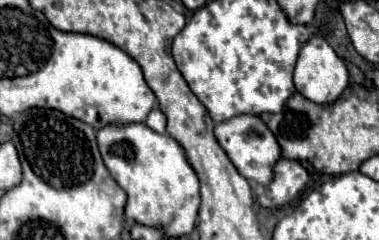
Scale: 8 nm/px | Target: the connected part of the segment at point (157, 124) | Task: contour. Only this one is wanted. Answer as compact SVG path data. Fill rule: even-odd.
M154 107L154 109L150 111L148 119L146 119L146 125L148 125L152 131L156 131L156 133L166 133L166 131L164 131L164 129L166 129L166 117L164 117L164 113L162 113L158 107Z

